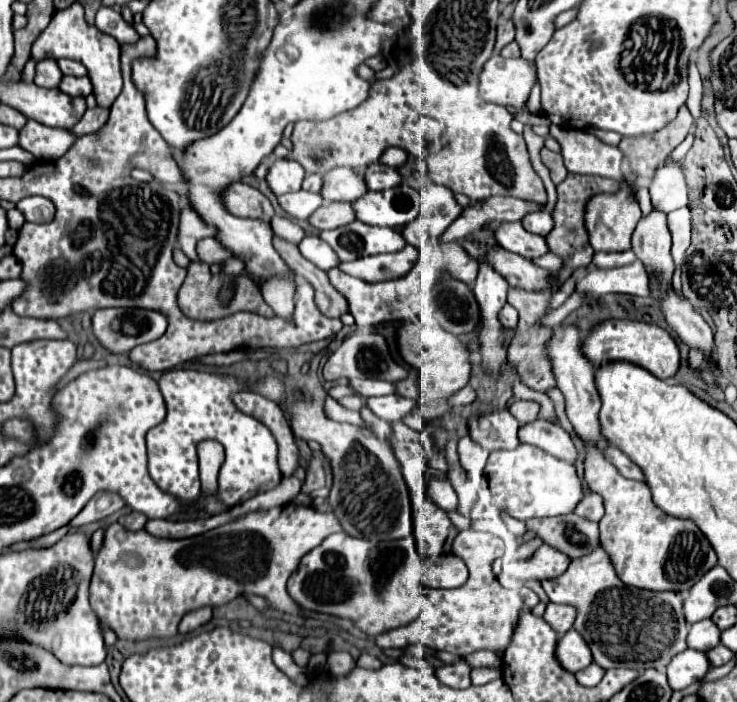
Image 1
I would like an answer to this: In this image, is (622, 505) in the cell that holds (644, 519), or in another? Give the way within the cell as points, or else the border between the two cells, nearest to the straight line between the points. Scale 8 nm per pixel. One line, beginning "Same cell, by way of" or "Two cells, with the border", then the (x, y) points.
Same cell, by way of (636, 509)

